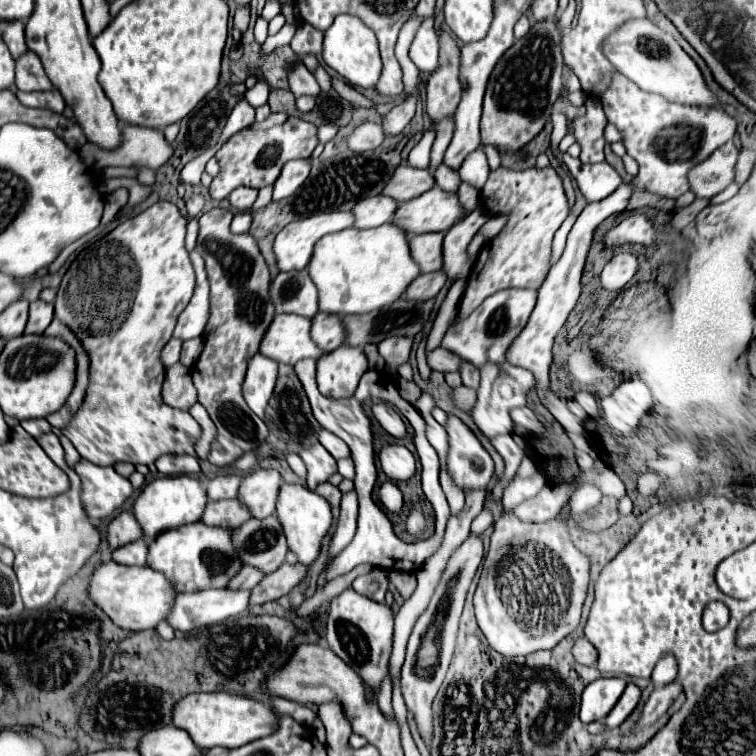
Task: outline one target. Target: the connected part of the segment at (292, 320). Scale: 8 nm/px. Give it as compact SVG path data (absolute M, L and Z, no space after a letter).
M278 314L274 324L270 324L270 332L266 332L266 340L262 340L262 354L294 366L304 358L318 360L324 356L324 350L310 336L312 322L298 314Z

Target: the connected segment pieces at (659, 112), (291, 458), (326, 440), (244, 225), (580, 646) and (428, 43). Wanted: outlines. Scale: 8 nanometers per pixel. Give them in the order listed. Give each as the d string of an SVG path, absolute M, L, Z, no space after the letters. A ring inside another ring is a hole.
M620 72L614 74L610 88L600 100L608 122L616 124L622 132L628 154L640 166L634 186L658 196L678 198L688 192L688 172L736 134L736 120L722 108L686 108L670 104L658 94L642 92Z
M288 454L286 456L286 460L288 460L288 464L290 464L290 468L304 480L306 478L306 466L302 464L302 458L298 456L298 454Z
M320 430L318 434L320 444L338 460L338 458L348 458L350 456L350 448L342 442L342 438L338 438L336 434L328 432L328 430Z
M238 212L232 220L232 232L234 234L246 234L250 230L252 224L252 216L248 212Z
M578 638L578 640L574 642L572 654L574 654L574 660L576 660L578 664L584 664L584 666L594 666L594 664L596 664L596 658L598 658L598 654L594 652L594 646L588 644L586 638Z
M426 20L410 46L410 58L418 66L418 70L432 74L438 68L438 36L434 32L434 20Z

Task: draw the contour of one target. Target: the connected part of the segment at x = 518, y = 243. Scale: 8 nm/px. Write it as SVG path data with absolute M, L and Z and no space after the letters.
M500 166L498 170L490 172L482 188L482 204L488 214L498 216L510 212L510 218L502 232L478 252L478 258L466 282L464 296L460 300L458 308L460 318L468 318L488 296L500 290L506 288L538 290L550 272L552 238L560 228L562 220L570 212L560 178L550 166L544 170L530 168L520 172Z

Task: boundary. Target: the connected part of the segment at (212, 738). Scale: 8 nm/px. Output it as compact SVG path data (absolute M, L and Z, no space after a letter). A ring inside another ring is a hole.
M230 692L190 694L174 708L174 726L186 730L198 748L240 748L252 740L274 734L278 730L278 718L270 704Z

